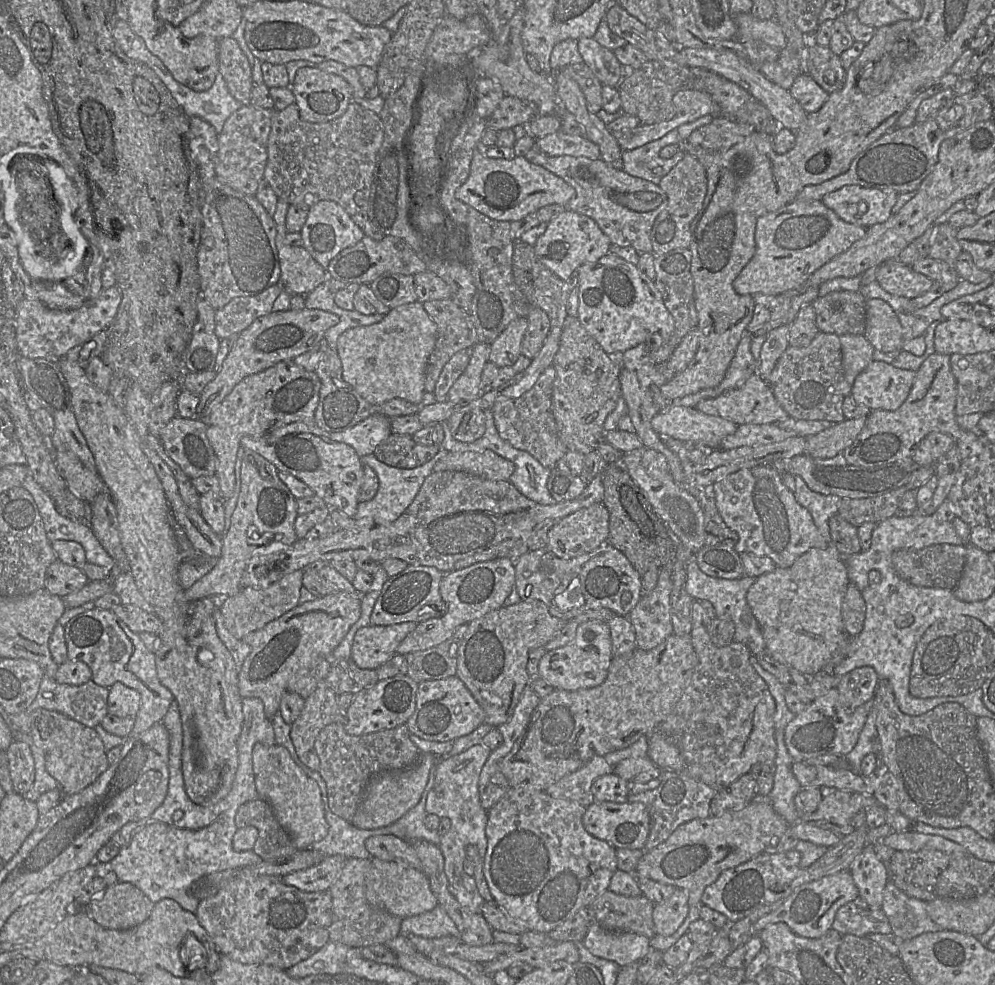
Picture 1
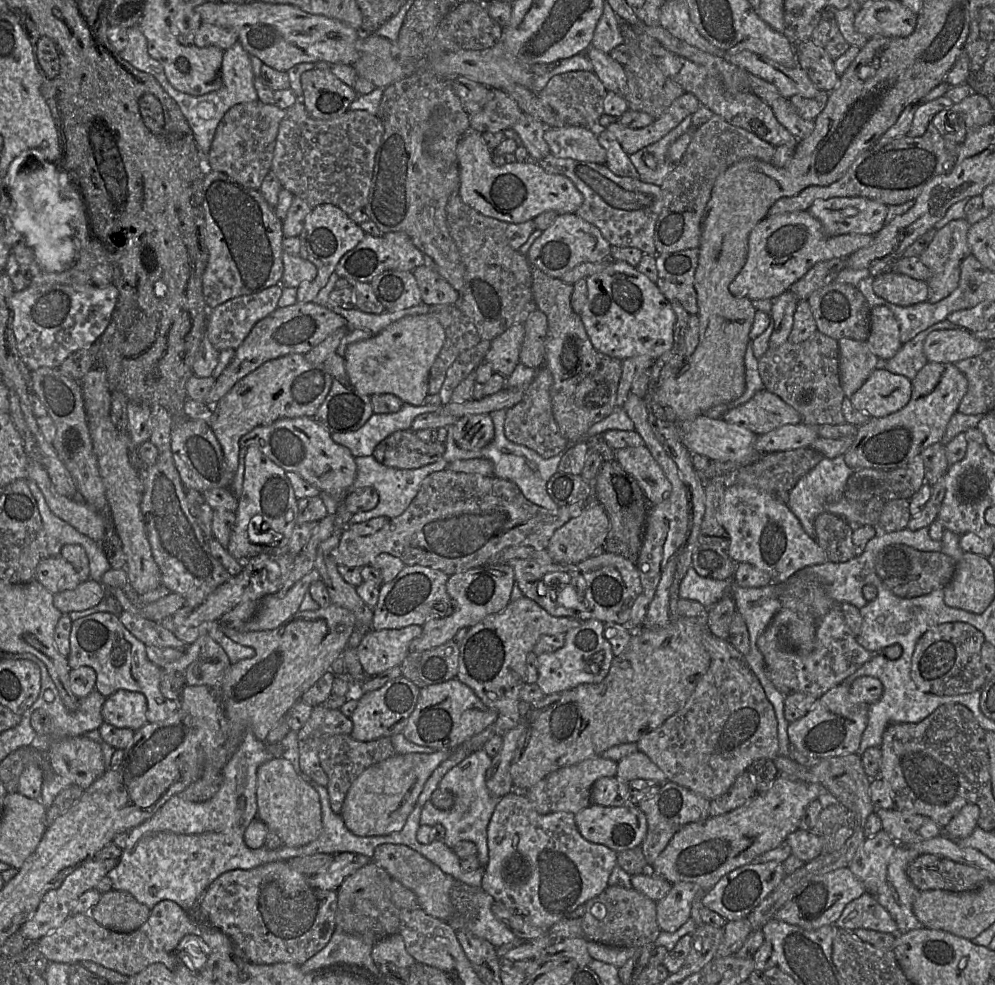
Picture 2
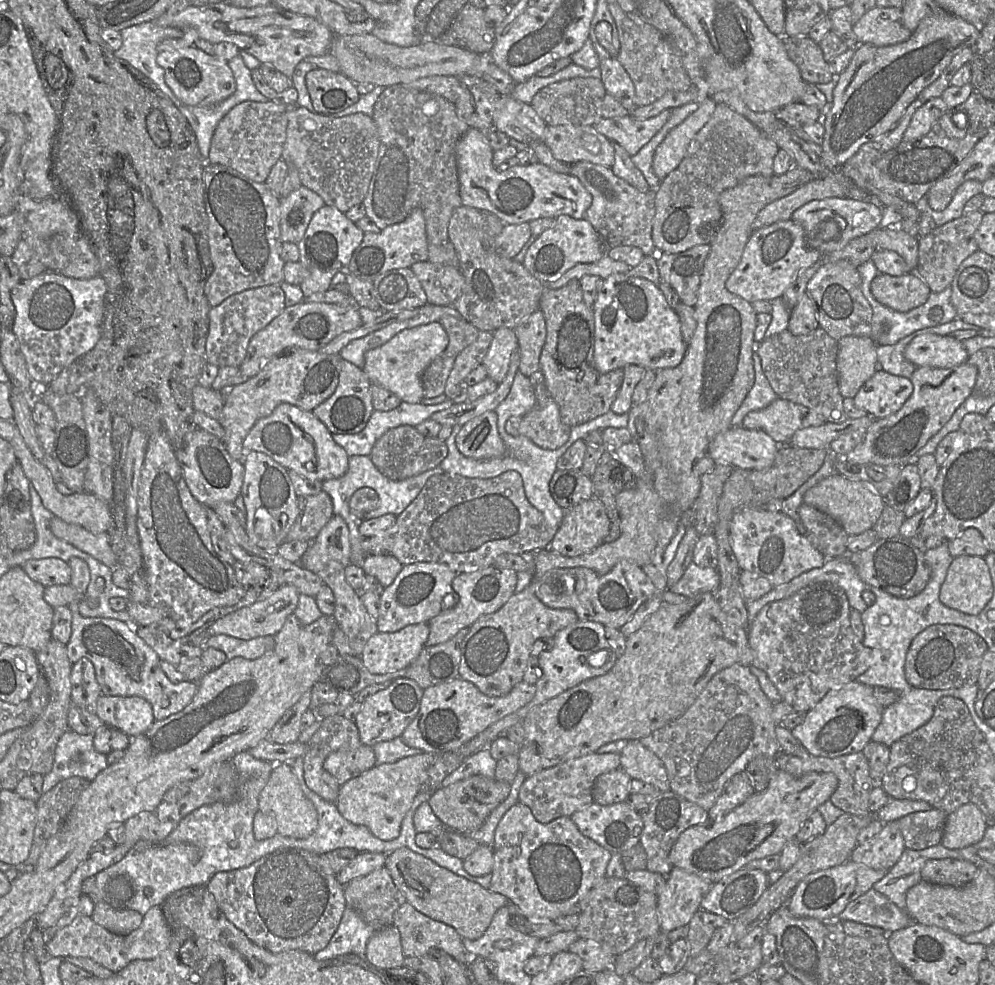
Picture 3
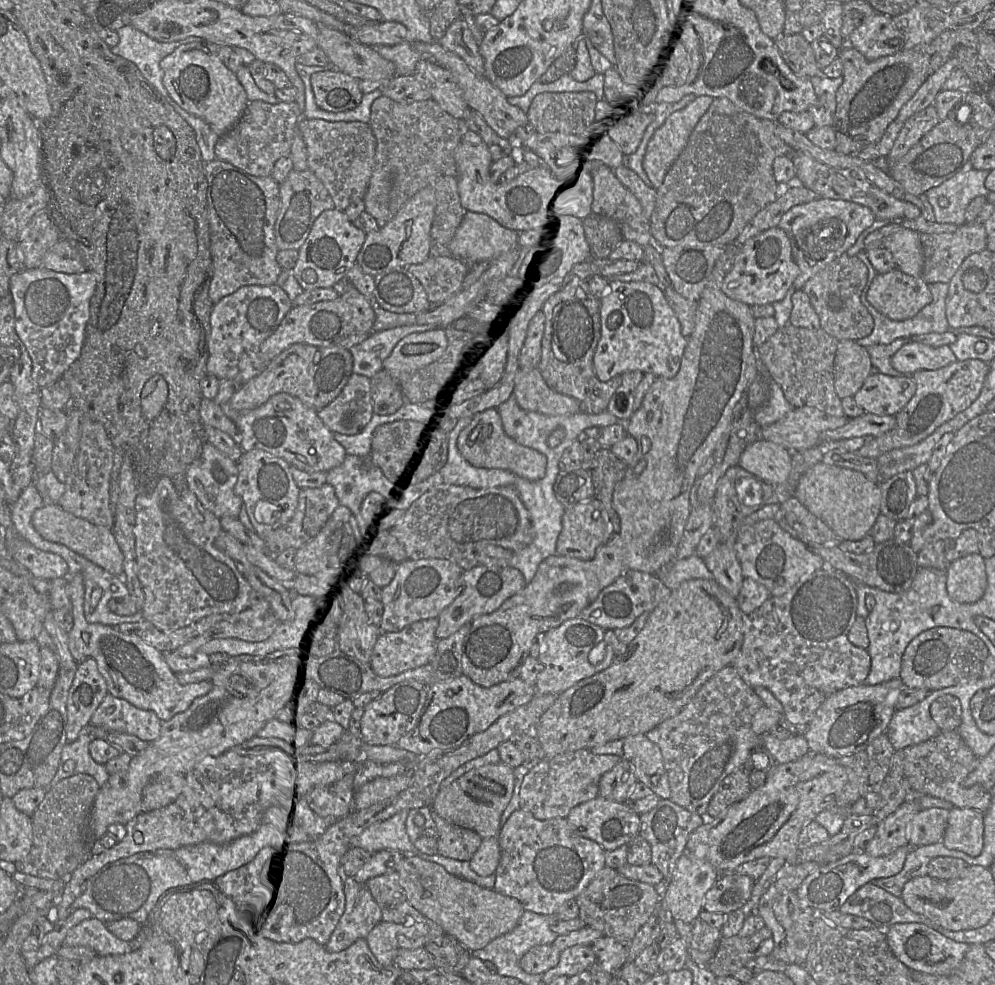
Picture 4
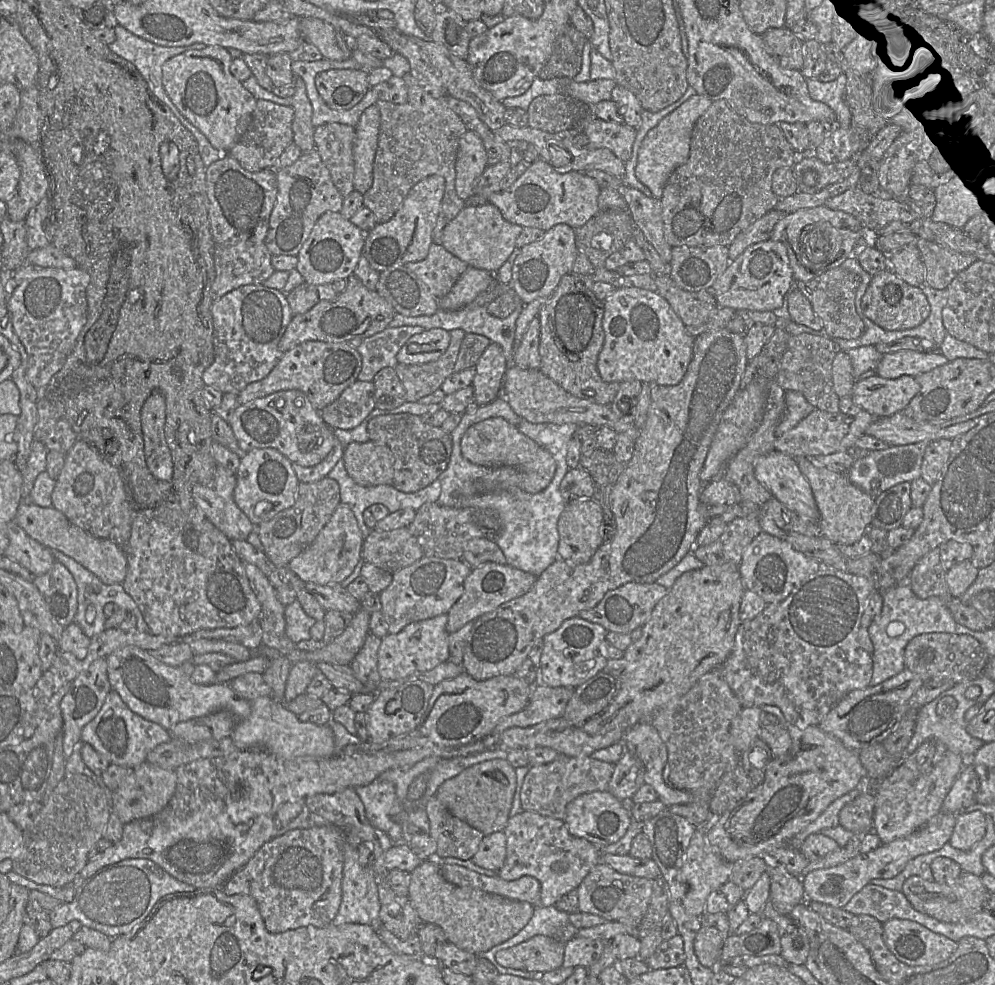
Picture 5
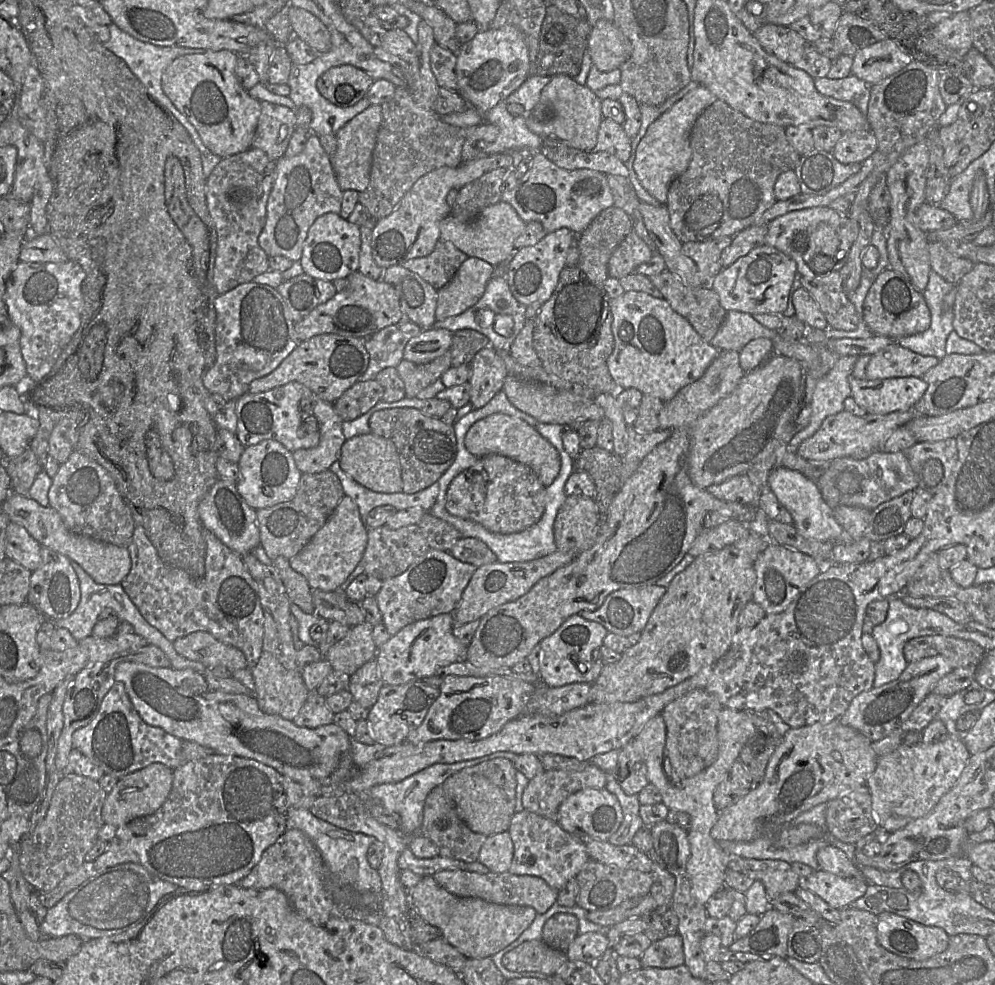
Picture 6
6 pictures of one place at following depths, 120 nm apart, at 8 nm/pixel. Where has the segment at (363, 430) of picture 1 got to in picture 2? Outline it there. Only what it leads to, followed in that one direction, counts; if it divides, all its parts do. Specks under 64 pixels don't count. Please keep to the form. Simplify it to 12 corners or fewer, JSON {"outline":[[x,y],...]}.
{"outline":[[404,404],[395,413],[373,413],[358,430],[333,433],[332,440],[356,457],[414,419],[443,405]]}

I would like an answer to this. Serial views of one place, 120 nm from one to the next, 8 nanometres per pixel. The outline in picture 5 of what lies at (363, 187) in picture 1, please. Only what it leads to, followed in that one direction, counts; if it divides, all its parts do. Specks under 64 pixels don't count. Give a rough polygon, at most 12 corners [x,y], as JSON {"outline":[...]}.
{"outline":[[355,127],[314,129],[315,149],[343,198],[354,191]]}

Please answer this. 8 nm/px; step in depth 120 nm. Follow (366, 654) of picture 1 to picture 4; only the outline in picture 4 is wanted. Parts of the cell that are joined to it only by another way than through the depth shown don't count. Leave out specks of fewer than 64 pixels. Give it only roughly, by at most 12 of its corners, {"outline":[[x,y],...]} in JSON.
{"outline":[[438,618],[382,632],[370,666],[390,677],[429,664]]}

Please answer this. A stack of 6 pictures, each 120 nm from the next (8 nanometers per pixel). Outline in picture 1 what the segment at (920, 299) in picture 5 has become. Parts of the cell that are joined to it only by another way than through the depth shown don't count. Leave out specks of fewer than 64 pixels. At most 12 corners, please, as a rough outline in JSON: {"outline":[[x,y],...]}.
{"outline":[[898,259],[877,266],[876,282],[908,299],[923,295],[930,278]]}

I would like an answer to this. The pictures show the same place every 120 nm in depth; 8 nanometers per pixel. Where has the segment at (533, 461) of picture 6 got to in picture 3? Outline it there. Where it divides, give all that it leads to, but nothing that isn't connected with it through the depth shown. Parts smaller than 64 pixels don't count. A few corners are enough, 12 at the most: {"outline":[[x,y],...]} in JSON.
{"outline":[[496,412],[464,424],[456,436],[463,455],[505,456]]}

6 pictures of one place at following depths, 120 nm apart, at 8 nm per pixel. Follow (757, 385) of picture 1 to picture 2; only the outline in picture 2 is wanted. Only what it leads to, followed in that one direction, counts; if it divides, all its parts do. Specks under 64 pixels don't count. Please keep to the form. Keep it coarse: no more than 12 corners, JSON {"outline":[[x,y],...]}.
{"outline":[[764,388],[723,420],[761,435],[802,417]]}

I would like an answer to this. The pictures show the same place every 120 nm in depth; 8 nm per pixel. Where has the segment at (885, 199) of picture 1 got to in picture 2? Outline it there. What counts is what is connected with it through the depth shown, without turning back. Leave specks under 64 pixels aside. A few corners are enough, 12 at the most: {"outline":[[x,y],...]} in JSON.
{"outline":[[863,197],[815,200],[827,236],[875,235],[888,206]]}

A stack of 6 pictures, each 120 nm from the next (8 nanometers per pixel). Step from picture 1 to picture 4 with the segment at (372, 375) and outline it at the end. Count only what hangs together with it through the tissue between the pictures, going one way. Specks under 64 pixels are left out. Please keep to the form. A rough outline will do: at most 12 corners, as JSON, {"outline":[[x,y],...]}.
{"outline":[[445,328],[405,336],[383,362],[404,383],[446,350]]}

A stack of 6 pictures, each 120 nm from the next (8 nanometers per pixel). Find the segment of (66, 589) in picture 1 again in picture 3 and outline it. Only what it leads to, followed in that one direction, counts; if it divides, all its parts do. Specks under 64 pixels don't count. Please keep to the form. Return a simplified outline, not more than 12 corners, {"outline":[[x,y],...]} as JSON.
{"outline":[[60,558],[30,559],[22,568],[45,587],[66,585],[71,568]]}

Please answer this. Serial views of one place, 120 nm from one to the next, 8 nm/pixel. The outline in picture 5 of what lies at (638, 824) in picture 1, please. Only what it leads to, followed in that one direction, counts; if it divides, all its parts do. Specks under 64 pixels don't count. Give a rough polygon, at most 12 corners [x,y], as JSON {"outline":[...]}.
{"outline":[[608,791],[566,806],[571,835],[603,848],[620,840],[632,817]]}

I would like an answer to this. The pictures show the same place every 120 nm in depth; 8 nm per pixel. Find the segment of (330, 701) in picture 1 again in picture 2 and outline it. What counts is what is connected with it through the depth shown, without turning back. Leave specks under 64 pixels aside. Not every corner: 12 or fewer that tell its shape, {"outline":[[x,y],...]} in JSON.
{"outline":[[313,707],[297,732],[301,770],[327,787],[319,750],[330,737],[350,735],[340,709]]}

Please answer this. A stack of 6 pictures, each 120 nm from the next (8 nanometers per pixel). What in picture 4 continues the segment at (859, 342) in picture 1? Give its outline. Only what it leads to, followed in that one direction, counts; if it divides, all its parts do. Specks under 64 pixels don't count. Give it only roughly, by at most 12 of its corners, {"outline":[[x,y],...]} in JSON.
{"outline":[[838,342],[834,387],[853,397],[872,373],[866,347]]}

